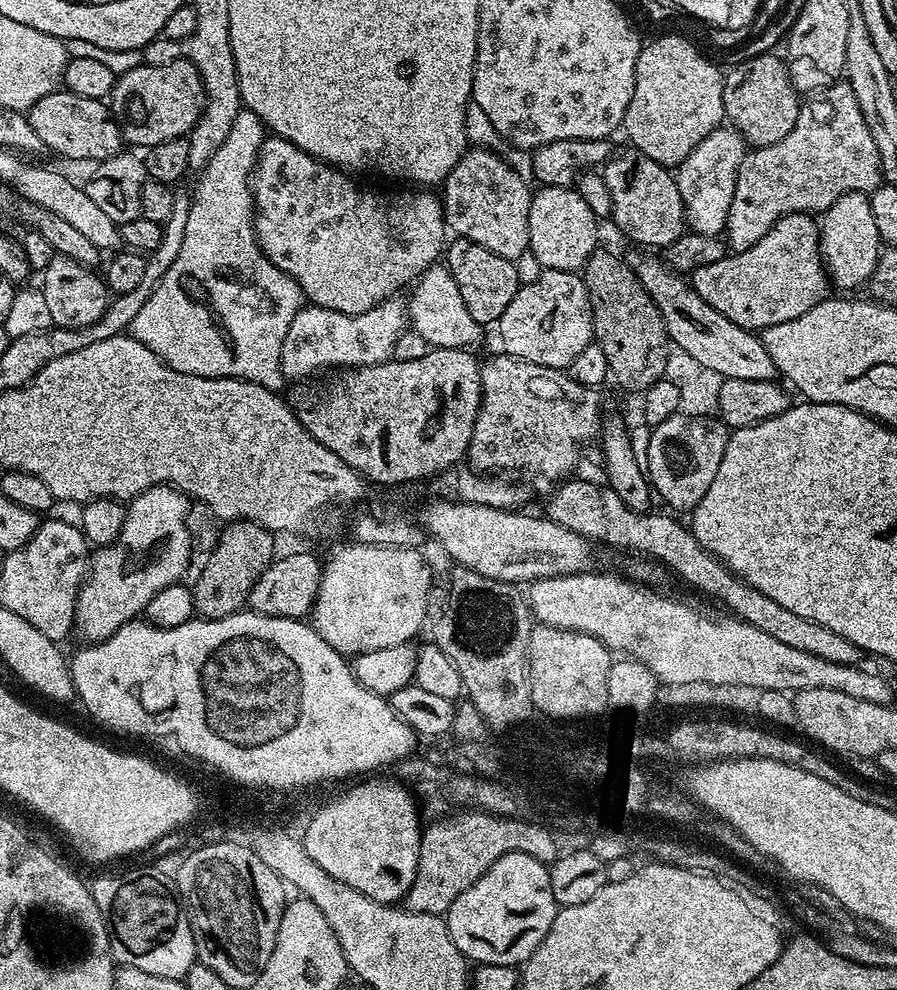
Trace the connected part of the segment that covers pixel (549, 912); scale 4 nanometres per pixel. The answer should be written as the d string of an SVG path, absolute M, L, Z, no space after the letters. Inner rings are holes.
M511 852L498 858L470 890L454 898L446 913L446 923L454 946L458 946L465 960L520 966L531 958L546 938L558 911L549 869L549 865L530 858L530 854Z

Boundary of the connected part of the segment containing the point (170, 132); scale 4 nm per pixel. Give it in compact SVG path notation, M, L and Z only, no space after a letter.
M181 58L166 66L150 66L141 62L134 70L116 77L110 97L110 111L120 128L121 137L140 150L153 148L158 142L187 136L204 112L202 78L191 60Z

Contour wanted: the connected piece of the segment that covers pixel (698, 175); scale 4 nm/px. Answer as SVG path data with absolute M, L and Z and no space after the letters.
M731 126L715 128L675 169L678 194L682 198L687 227L698 234L720 236L727 229L730 202L734 198L736 171L746 155L744 139Z

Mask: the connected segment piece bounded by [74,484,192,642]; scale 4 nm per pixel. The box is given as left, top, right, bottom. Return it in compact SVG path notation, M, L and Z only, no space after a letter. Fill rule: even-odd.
M157 484L138 494L127 505L120 537L113 544L100 546L91 553L87 577L76 595L74 632L84 642L108 640L123 624L131 624L143 613L144 607L166 586L177 583L188 568L192 556L192 536L188 533L189 497L167 484Z

